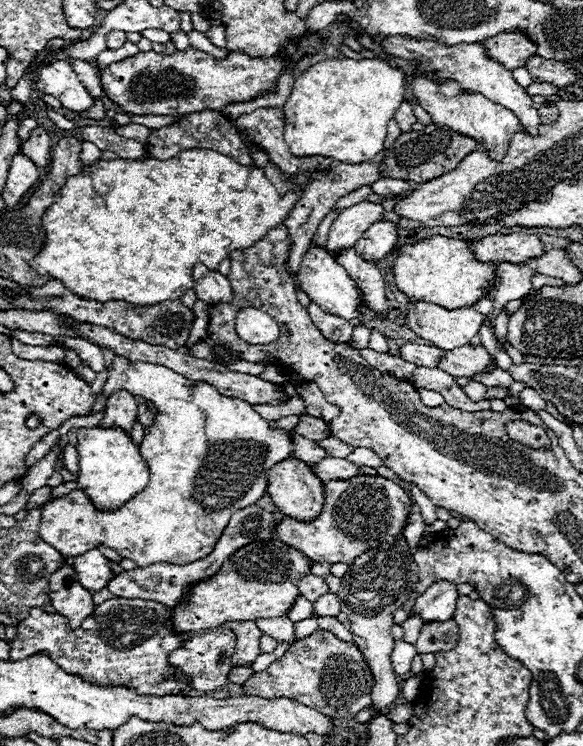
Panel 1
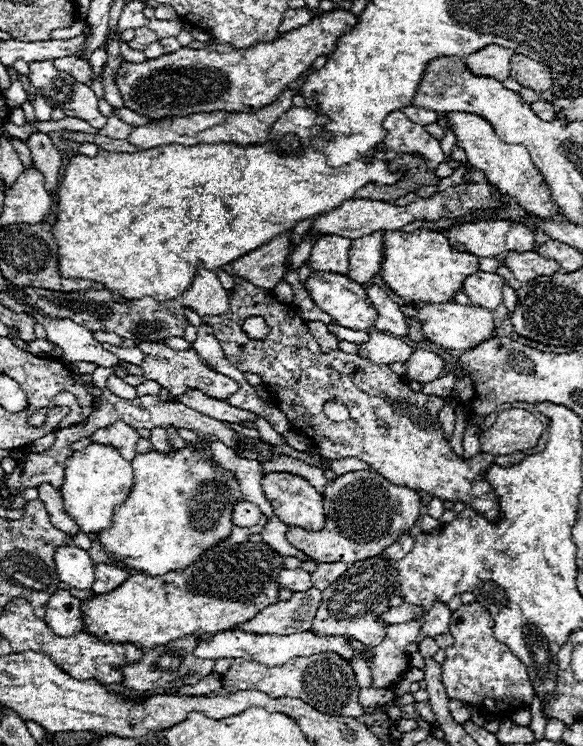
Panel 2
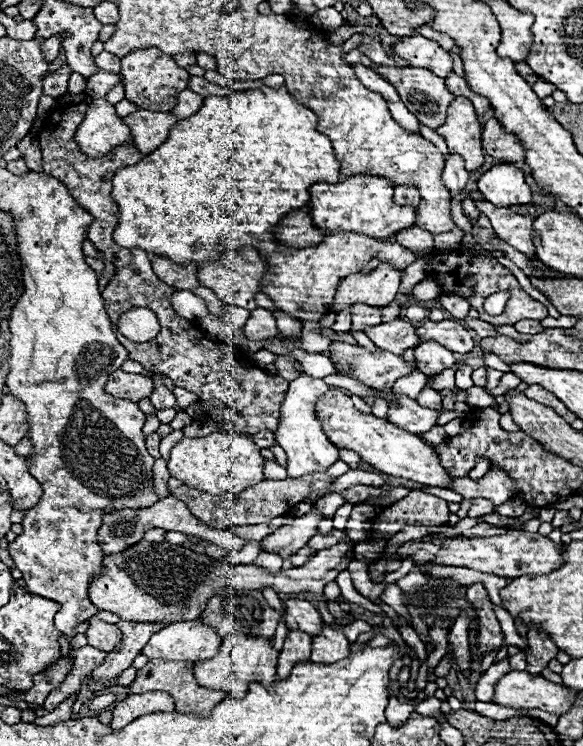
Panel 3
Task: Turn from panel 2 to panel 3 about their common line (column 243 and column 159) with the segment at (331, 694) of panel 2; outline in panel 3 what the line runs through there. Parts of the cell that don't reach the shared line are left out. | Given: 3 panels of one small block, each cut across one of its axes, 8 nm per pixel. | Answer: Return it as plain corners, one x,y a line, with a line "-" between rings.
150,660
144,668
138,670
136,680
130,684
132,694
144,694
152,690
168,692
174,702
176,710
182,714
196,714
196,716
208,716
214,706
218,706
228,694
222,690
210,690
204,686
198,686
192,674
192,662
168,662
168,660

